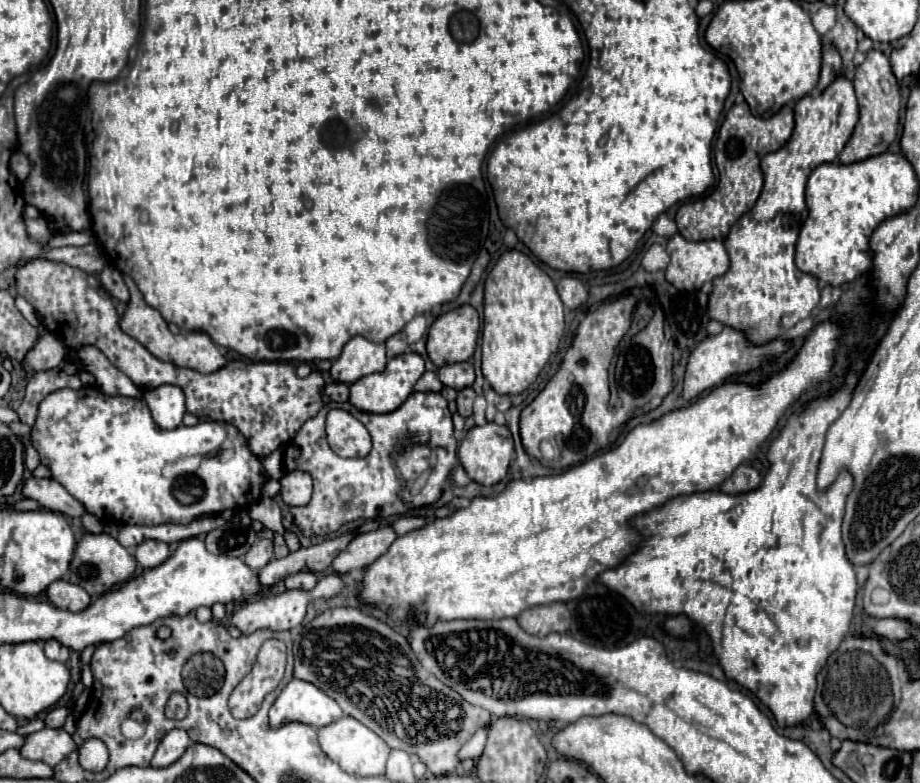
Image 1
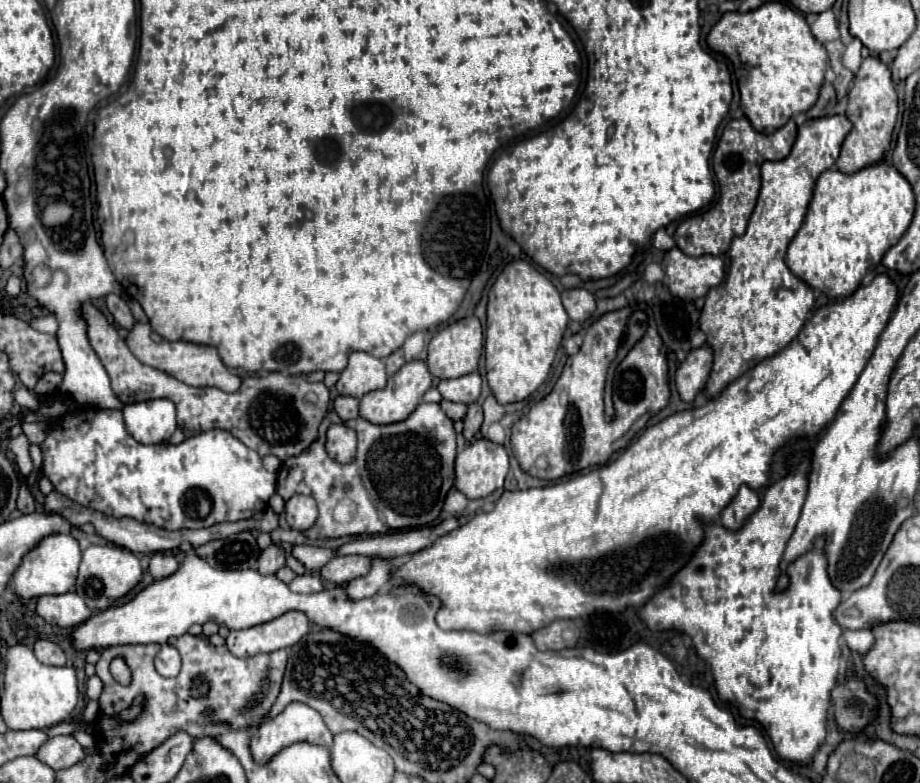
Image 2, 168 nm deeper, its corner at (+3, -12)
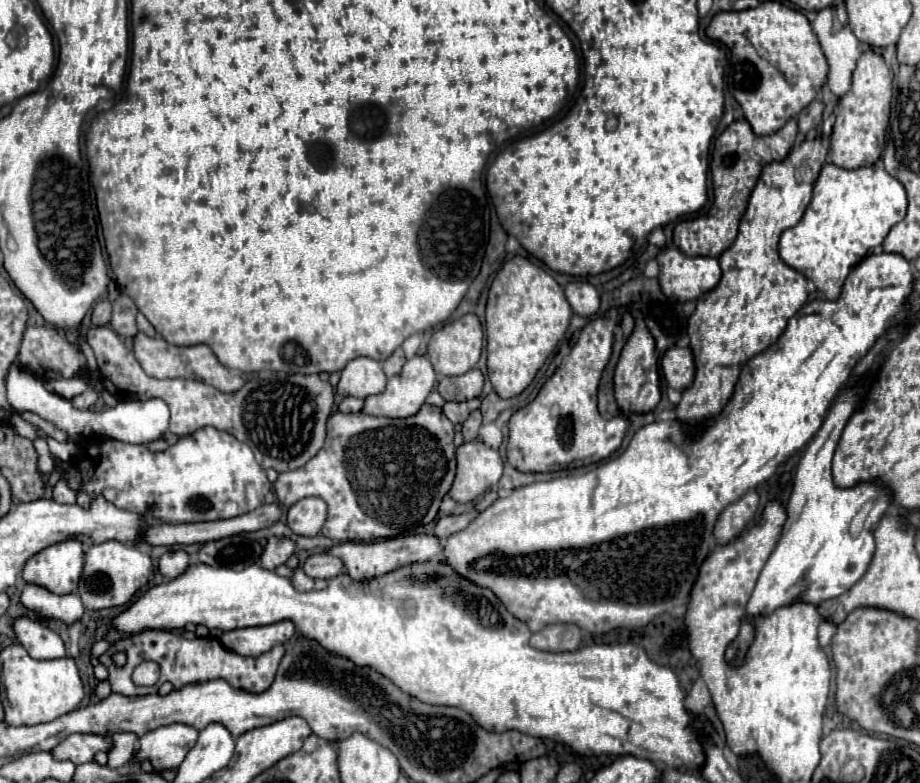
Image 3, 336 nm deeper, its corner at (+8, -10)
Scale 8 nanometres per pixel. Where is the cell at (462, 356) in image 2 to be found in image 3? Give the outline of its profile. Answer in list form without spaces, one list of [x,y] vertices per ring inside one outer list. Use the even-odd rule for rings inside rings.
[[[475,314],[445,324],[429,340],[429,360],[437,374],[459,376],[477,366],[483,348],[483,328]]]

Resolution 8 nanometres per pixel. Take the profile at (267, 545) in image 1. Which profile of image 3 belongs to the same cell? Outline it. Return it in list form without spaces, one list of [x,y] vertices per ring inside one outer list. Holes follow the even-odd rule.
[[[269,538],[263,556],[261,556],[261,566],[267,570],[275,570],[277,566],[285,564],[295,552],[295,542],[289,538]]]

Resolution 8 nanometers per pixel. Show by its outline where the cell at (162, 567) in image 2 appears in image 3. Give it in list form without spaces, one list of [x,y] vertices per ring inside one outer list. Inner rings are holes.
[[[177,550],[177,552],[165,552],[161,558],[159,558],[159,572],[167,578],[167,580],[173,580],[177,576],[181,576],[189,566],[189,554],[183,552],[183,550]]]

